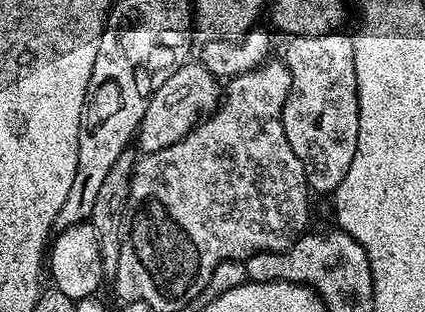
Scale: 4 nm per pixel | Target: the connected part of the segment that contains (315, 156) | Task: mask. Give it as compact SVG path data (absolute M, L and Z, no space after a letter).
M343 31L327 33L320 37L291 37L287 41L285 64L291 72L291 94L283 104L283 126L285 139L293 147L293 155L301 159L307 176L307 188L312 194L334 194L335 188L345 179L349 163L357 151L359 130L359 92L357 92L357 71L353 67L353 43Z

